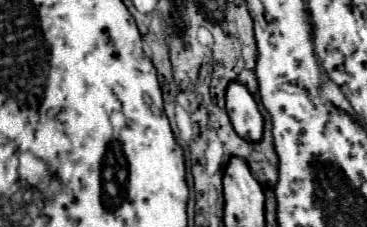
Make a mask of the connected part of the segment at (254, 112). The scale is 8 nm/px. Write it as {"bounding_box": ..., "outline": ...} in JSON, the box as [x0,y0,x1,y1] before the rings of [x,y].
{"bounding_box":[226,82,264,142],"outline":[[[232,82],[226,92],[226,110],[232,120],[236,134],[248,142],[260,142],[264,134],[264,120],[252,94],[242,86]]]}

